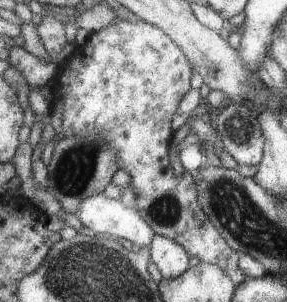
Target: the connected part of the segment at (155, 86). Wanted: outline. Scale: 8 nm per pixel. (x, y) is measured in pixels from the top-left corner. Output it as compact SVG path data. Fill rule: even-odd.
M118 16L116 23L108 28L92 32L83 46L76 48L72 55L60 65L55 80L50 80L53 91L52 101L62 106L62 130L68 138L90 138L104 136L108 146L118 154L118 166L130 175L130 188L136 193L138 209L144 220L152 225L156 235L166 236L184 246L190 256L196 256L202 263L220 266L232 278L235 286L248 280L239 266L239 252L222 236L219 228L204 212L196 188L194 173L184 172L176 176L170 164L170 145L174 136L172 120L178 115L178 105L192 84L193 64L184 50L168 36L164 29L144 22L130 22Z

